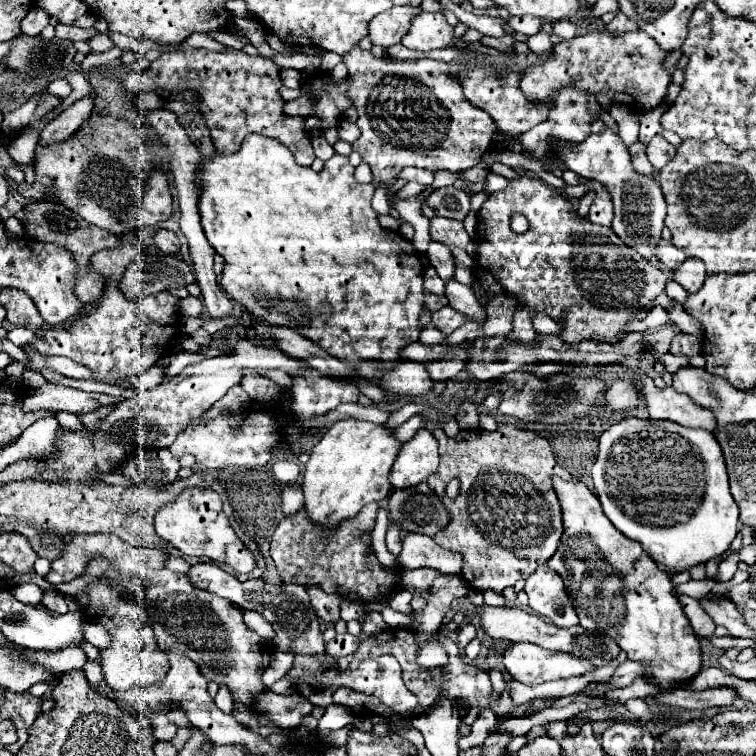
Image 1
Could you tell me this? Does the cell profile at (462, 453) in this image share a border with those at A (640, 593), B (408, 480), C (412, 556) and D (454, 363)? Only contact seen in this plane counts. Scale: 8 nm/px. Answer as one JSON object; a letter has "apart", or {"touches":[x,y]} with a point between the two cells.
{"A":{"touches":[560,509]},"B":{"touches":[438,453]},"C":{"touches":[461,558]},"D":"apart"}

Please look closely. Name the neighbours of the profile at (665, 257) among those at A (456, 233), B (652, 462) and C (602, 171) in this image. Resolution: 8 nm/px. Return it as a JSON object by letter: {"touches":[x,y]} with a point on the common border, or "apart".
{"A":"apart","B":"apart","C":{"touches":[655,249]}}

